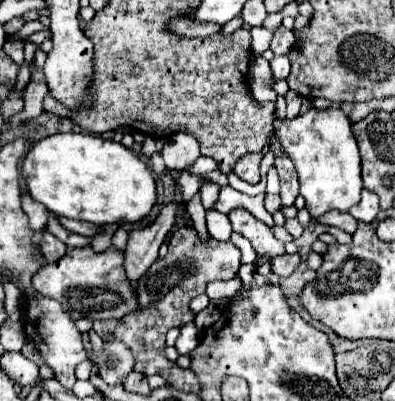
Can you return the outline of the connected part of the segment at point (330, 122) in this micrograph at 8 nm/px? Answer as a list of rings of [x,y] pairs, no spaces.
[[[331,105],[323,111],[311,107],[307,113],[283,121],[275,117],[273,127],[283,149],[295,163],[301,183],[301,195],[305,197],[305,207],[313,221],[321,219],[329,211],[345,213],[359,203],[363,189],[359,149],[351,133],[351,121],[337,105]]]

